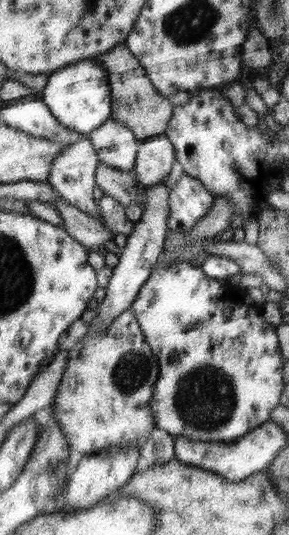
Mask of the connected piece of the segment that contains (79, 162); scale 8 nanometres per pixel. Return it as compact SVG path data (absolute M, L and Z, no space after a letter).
M83 135L76 144L66 147L58 158L54 158L47 183L53 187L53 190L56 191L62 199L69 202L72 206L76 206L79 210L88 212L88 214L92 215L92 218L96 218L104 228L107 228L106 220L102 220L102 217L100 217L97 200L95 200L93 196L93 190L96 188L95 171L98 164L98 157L96 157L96 151L94 151L90 139L87 135Z

